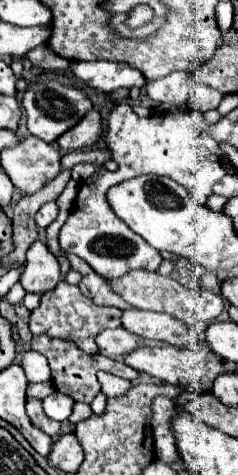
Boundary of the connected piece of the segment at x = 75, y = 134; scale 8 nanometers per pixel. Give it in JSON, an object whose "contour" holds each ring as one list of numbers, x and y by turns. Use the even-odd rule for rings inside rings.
{"contour":[[90,111,74,129,66,131,60,139,58,145,62,149,88,149,92,147,104,131,104,123,98,111]]}

